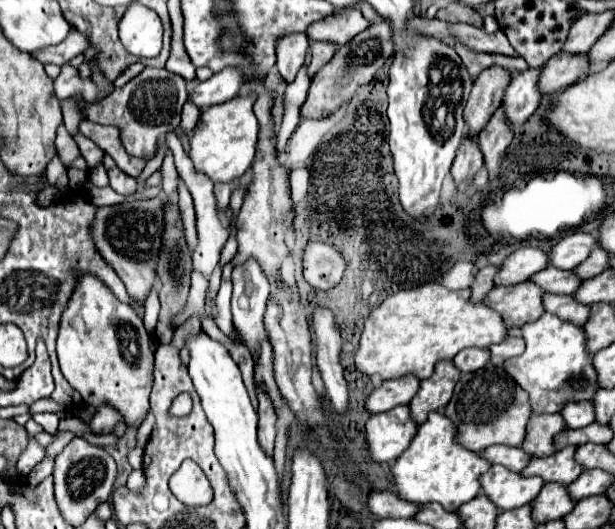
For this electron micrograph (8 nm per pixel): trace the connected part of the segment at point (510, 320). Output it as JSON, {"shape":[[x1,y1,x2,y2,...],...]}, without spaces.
{"shape":[[525,281,519,285,499,285,493,287,485,297,485,305,501,313,509,329,523,327,525,323,537,321,545,313,543,295,545,291,541,291,541,287,533,281]]}

